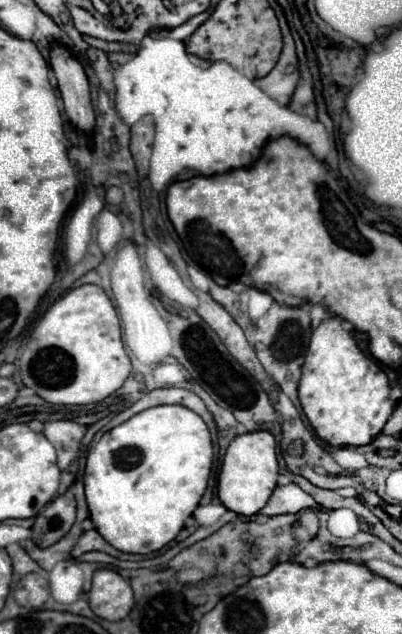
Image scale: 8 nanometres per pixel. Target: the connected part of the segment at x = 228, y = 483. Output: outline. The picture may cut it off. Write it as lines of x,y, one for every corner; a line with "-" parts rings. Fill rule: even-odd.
266,430
246,432
236,436
226,450
222,470
218,476
218,498
228,510
240,516
254,516
266,506
276,486
276,480
278,480
278,458
274,436

